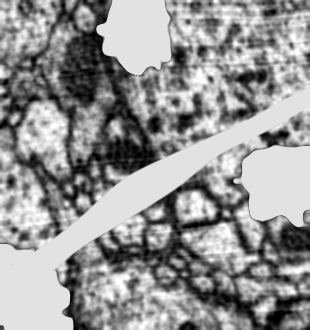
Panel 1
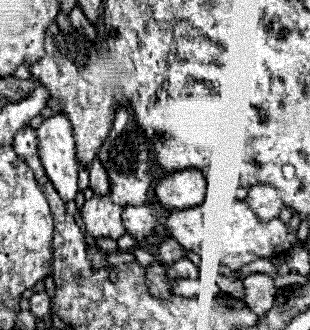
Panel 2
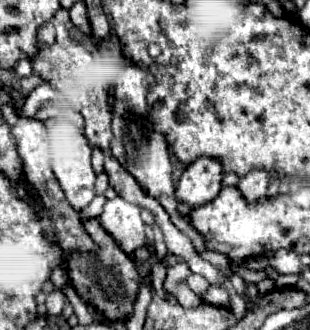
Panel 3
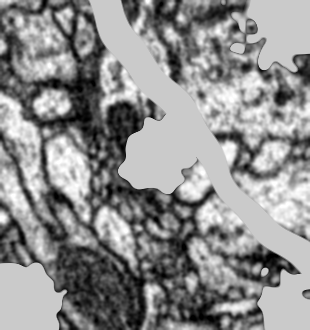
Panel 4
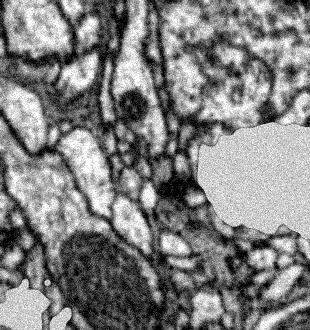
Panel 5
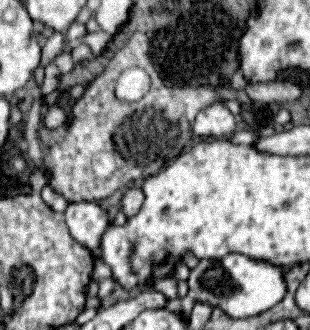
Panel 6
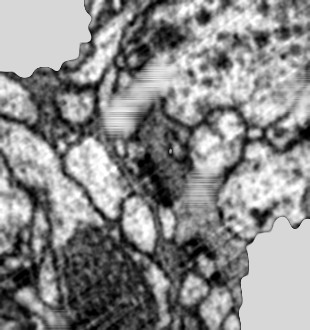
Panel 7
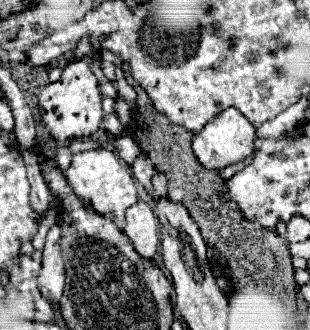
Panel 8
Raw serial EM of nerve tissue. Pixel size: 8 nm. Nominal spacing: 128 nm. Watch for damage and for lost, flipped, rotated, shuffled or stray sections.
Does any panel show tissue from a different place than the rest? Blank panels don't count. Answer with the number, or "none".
6

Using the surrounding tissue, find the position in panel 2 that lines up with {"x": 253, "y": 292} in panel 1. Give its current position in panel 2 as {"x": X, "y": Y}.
{"x": 259, "y": 283}

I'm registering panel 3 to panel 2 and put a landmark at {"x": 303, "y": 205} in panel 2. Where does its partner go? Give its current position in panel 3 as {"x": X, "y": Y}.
{"x": 285, "y": 203}

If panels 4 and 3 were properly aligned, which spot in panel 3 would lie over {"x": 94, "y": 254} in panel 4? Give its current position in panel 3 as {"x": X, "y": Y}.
{"x": 105, "y": 246}

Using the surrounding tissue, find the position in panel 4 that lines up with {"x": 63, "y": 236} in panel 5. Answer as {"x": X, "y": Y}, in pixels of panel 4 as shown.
{"x": 53, "y": 244}

